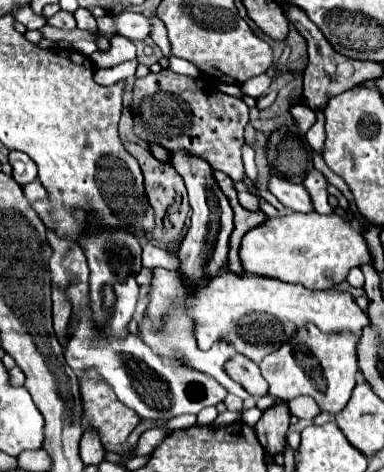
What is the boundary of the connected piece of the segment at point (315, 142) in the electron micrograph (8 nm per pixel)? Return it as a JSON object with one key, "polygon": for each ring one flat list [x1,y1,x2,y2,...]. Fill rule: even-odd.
{"polygon":[[315,110,315,116,317,116,317,122,315,122,313,128,305,134,305,140,307,140,307,144,309,144,313,150,321,152,321,146,323,146,323,140,325,140,325,128,323,128,325,118,323,118,323,112,321,112,321,110]]}

